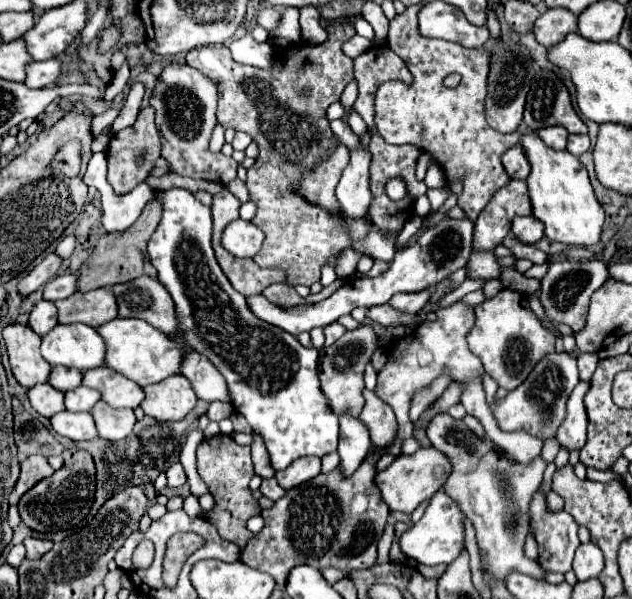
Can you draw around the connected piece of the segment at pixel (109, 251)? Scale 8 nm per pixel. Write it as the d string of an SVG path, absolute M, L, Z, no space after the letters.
M158 198L150 200L140 218L124 232L108 232L104 236L100 236L98 244L94 246L90 258L80 266L78 270L78 288L76 292L88 292L88 290L94 290L94 288L112 288L114 284L122 284L122 282L130 282L142 274L150 274L150 276L156 276L156 268L150 266L150 260L146 256L146 244L152 236L152 232L156 230L158 222L160 222L160 216L162 216L162 202Z

